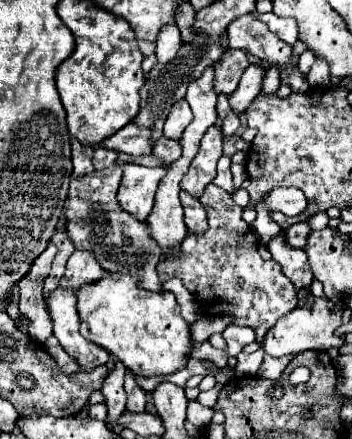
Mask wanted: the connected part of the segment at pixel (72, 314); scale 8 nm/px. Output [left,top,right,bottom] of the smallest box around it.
[47,288,109,370]

